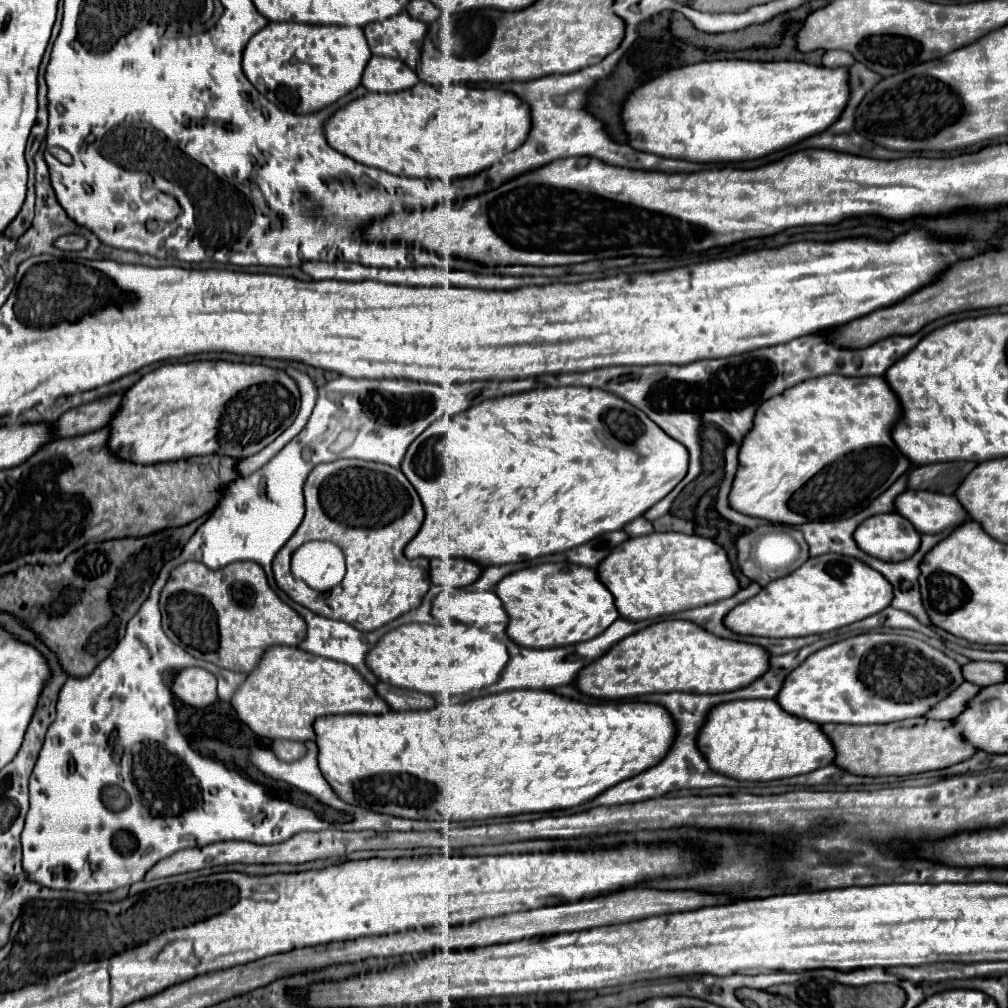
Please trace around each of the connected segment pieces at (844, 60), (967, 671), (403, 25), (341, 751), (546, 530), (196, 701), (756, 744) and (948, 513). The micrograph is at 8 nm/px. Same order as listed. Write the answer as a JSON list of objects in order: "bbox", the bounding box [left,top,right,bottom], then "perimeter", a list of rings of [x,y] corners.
[{"bbox":[822,50,856,68],"perimeter":[[[828,50],[824,56],[822,56],[822,64],[828,66],[828,68],[836,68],[836,66],[844,66],[844,68],[850,68],[856,60],[852,58],[852,54],[844,52],[844,50]]]},{"bbox":[962,662,1006,686],"perimeter":[[[968,662],[962,666],[964,680],[976,686],[990,686],[1006,680],[1006,666],[998,662]]]},{"bbox":[364,12,426,70],"perimeter":[[[400,12],[384,22],[372,22],[364,28],[368,46],[374,56],[390,56],[408,64],[412,70],[418,66],[418,56],[422,48],[422,38],[426,34],[426,24]]]},{"bbox":[314,690,676,820],"perimeter":[[[512,690],[512,692],[500,692],[500,694],[488,694],[482,698],[474,698],[462,704],[442,702],[428,710],[414,710],[414,712],[386,712],[386,714],[334,714],[334,716],[322,716],[314,722],[314,734],[318,744],[318,766],[332,790],[336,790],[338,798],[362,806],[366,810],[378,812],[378,814],[392,814],[400,818],[412,818],[412,820],[434,820],[434,810],[442,814],[446,820],[484,820],[492,816],[512,816],[522,812],[550,812],[560,808],[572,808],[582,802],[588,802],[602,794],[602,790],[608,790],[608,786],[614,786],[616,782],[622,782],[624,778],[632,778],[652,766],[656,766],[664,752],[670,750],[672,738],[676,736],[676,726],[670,718],[670,714],[660,708],[658,704],[648,702],[600,702],[600,704],[584,704],[570,698],[562,698],[550,690]]]},{"bbox":[402,386,688,568],"perimeter":[[[578,386],[536,388],[536,390],[528,390],[520,394],[508,394],[508,396],[484,400],[456,416],[444,416],[436,420],[406,450],[402,472],[410,480],[410,484],[416,488],[424,504],[426,518],[424,518],[420,532],[404,548],[404,556],[406,558],[424,556],[424,558],[442,558],[442,560],[468,558],[480,564],[482,568],[486,568],[486,566],[496,566],[496,564],[510,564],[510,562],[520,562],[528,558],[538,558],[544,554],[564,552],[604,532],[620,530],[624,528],[624,524],[642,516],[650,506],[662,500],[686,476],[686,470],[688,470],[688,450],[680,442],[676,442],[660,426],[650,422],[650,418],[642,410],[624,402],[616,394],[604,392],[600,388],[578,388]]]},{"bbox":[172,668,216,708],"perimeter":[[[184,668],[176,674],[172,686],[172,694],[180,698],[184,704],[194,708],[204,708],[216,702],[216,676],[204,668]]]},{"bbox":[698,700,834,782],"perimeter":[[[732,700],[712,706],[698,734],[698,750],[714,772],[752,782],[806,774],[834,760],[832,744],[820,726],[786,714],[776,700]]]},{"bbox":[896,490,968,534],"perimeter":[[[904,490],[896,498],[896,512],[908,518],[920,534],[936,534],[968,520],[954,496],[926,490]]]}]

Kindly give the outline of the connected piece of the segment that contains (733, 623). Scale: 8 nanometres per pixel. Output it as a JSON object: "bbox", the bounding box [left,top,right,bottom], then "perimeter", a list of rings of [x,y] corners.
{"bbox":[724,554,892,638],"perimeter":[[[822,554],[808,558],[792,574],[770,582],[754,598],[738,604],[724,616],[728,630],[744,636],[798,638],[824,634],[864,620],[892,602],[890,582],[856,558],[842,554]]]}

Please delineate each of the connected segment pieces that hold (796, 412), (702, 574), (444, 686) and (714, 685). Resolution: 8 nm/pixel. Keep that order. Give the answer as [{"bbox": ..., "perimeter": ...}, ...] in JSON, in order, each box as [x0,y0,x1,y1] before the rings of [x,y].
[{"bbox":[728,374,910,524],"perimeter":[[[828,374],[804,380],[784,390],[784,394],[772,396],[756,410],[754,426],[740,446],[738,470],[728,494],[730,506],[736,512],[774,524],[804,524],[814,520],[850,518],[858,514],[910,468],[908,458],[902,456],[890,438],[892,424],[898,420],[900,404],[882,376],[848,378]]]},{"bbox":[596,532,740,620],"perimeter":[[[652,532],[628,538],[600,562],[596,572],[626,620],[648,620],[706,606],[734,596],[740,588],[722,546],[710,538],[682,532]]]},{"bbox":[366,622,508,694],"perimeter":[[[418,622],[429,624],[402,624],[394,630],[390,630],[388,634],[384,634],[376,646],[368,652],[366,656],[366,664],[370,666],[370,670],[378,676],[380,682],[388,682],[396,688],[406,688],[406,690],[416,690],[416,692],[424,692],[424,694],[464,694],[464,692],[472,692],[472,690],[480,690],[484,686],[494,684],[506,662],[508,662],[508,652],[506,646],[496,640],[490,632],[484,632],[480,628],[470,628],[466,624],[460,622],[444,622],[444,624],[432,624],[430,622]]]},{"bbox":[576,620,768,700],"perimeter":[[[662,620],[622,638],[596,662],[582,668],[576,688],[600,700],[622,700],[654,692],[730,692],[768,670],[768,652],[754,644],[718,638],[688,620]]]}]

